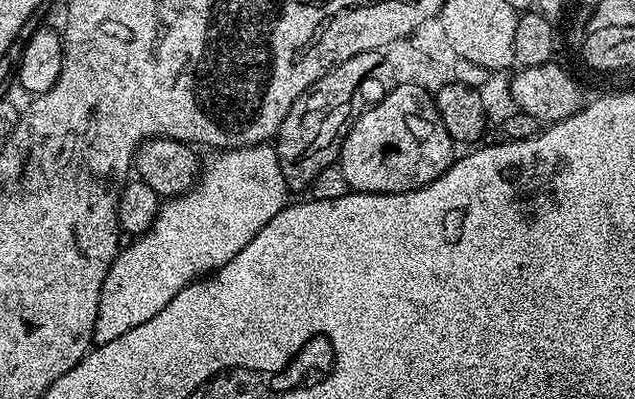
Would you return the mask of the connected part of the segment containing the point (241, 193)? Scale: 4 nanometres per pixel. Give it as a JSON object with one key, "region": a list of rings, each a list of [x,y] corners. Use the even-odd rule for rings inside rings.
{"region":[[[274,144],[224,149],[212,157],[215,158],[208,165],[206,162],[202,166],[195,184],[185,193],[166,198],[160,204],[159,213],[152,225],[136,236],[131,241],[132,245],[124,244],[115,256],[115,261],[109,267],[109,275],[105,275],[105,283],[101,287],[93,338],[95,345],[121,339],[125,331],[133,331],[133,327],[141,327],[141,323],[153,319],[153,315],[162,311],[169,299],[177,295],[177,291],[225,267],[225,263],[229,263],[237,251],[245,251],[249,239],[253,239],[253,235],[257,235],[257,231],[261,231],[261,227],[265,227],[273,215],[277,215],[289,204],[289,190],[285,175],[281,175],[281,163],[277,159]]]}

